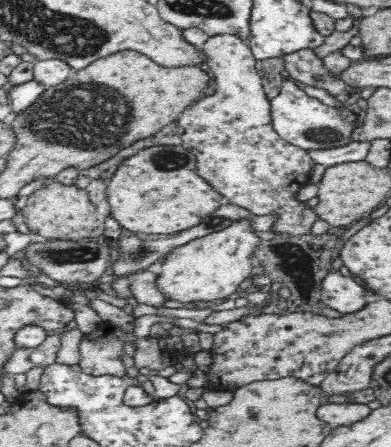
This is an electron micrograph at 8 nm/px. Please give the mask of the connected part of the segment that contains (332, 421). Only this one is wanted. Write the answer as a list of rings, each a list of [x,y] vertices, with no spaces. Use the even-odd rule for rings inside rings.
[[[335,400],[322,405],[316,413],[321,421],[327,422],[332,428],[336,426],[349,426],[363,418],[368,418],[372,410],[362,403],[346,403],[343,400]]]

